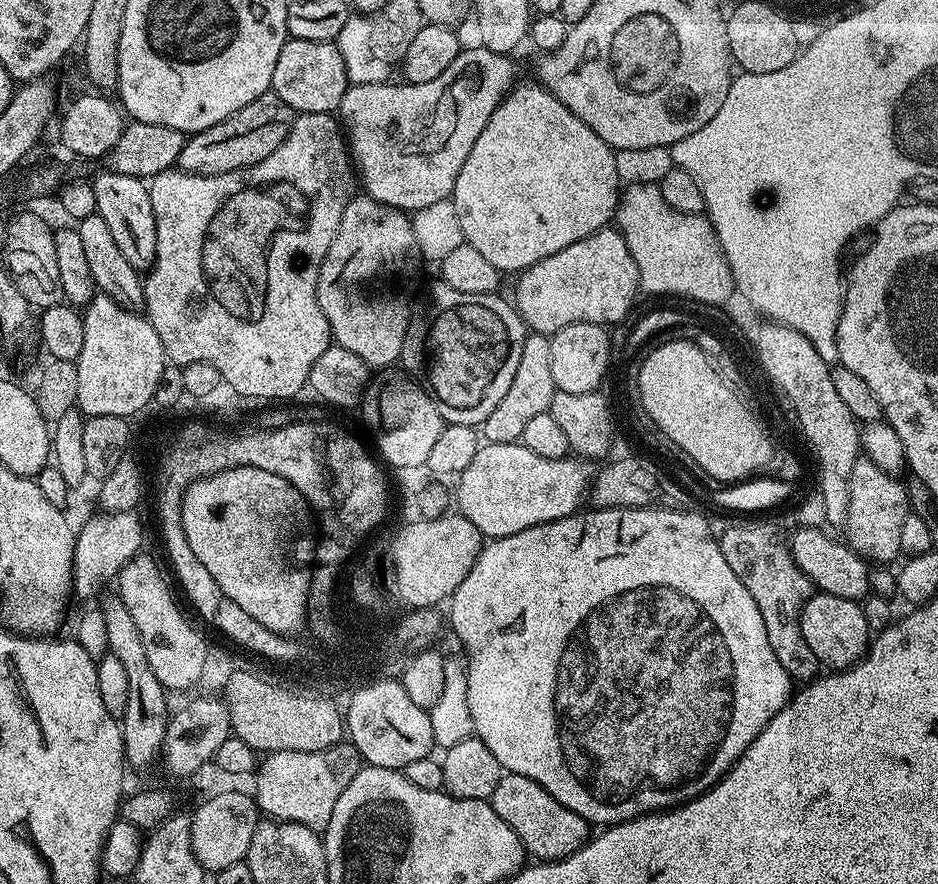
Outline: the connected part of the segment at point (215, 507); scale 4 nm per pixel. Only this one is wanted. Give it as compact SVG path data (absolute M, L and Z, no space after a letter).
M238 466L196 480L186 489L180 503L179 531L186 534L191 559L196 559L197 565L214 577L223 599L238 602L238 606L263 628L283 636L291 637L305 627L318 540L308 504L286 478L278 478L278 474L269 474L254 466Z

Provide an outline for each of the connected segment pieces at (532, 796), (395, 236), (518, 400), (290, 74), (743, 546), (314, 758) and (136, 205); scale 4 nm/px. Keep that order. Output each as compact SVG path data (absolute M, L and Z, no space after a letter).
M509 772L501 775L490 803L494 814L498 814L498 818L502 818L502 822L514 830L514 834L518 834L525 853L537 861L566 858L583 848L590 839L589 821L574 814L574 810L562 806L554 794L522 774Z
M367 194L353 195L351 202L346 206L346 211L342 214L342 223L338 225L338 234L334 234L334 242L330 242L330 250L326 250L326 258L320 267L318 274L318 286L316 287L316 297L318 306L322 314L326 316L326 322L332 331L332 338L335 344L342 346L350 352L356 354L369 369L384 370L389 366L395 365L400 360L402 346L404 345L404 335L408 329L408 317L410 315L410 300L408 304L408 287L412 284L412 279L416 276L416 267L421 267L422 261L416 250L416 239L412 229L412 221L409 213L400 211L394 206L386 206L378 202L373 196Z
M529 331L522 342L522 359L518 371L510 382L510 390L502 397L502 402L486 414L482 425L482 436L489 444L514 444L522 438L522 430L538 414L548 410L550 398L557 392L554 377L550 371L550 339L545 333Z
M289 38L282 46L278 54L278 62L274 65L274 78L272 79L271 91L286 102L293 112L331 112L335 113L339 109L342 98L349 88L348 75L346 74L346 64L342 62L342 54L331 40L314 42L313 40L293 40Z
M732 524L724 533L719 533L720 549L722 558L726 558L726 563L734 574L750 590L750 598L758 606L758 614L762 614L762 622L766 622L766 638L770 638L770 650L774 650L774 658L782 662L782 670L793 682L811 682L821 675L822 665L820 659L806 646L806 638L802 638L800 633L800 610L804 607L806 591L800 584L801 573L798 571L796 563L791 558L776 560L776 528L772 524Z
M341 742L317 752L270 752L259 761L254 773L254 799L265 817L277 821L301 823L323 833L330 822L334 802L350 786L362 767L358 750L351 742Z
M107 170L101 172L97 180L91 181L96 215L102 218L102 222L106 222L126 262L130 262L130 266L134 266L137 272L147 273L156 257L156 223L148 184L138 178L130 178L130 174L114 174Z

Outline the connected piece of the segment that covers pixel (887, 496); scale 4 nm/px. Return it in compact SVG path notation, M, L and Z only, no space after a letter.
M863 454L857 456L850 474L850 510L842 525L843 531L848 531L846 543L865 561L880 566L891 565L891 560L901 555L902 522L906 522L910 511L908 492L896 480L893 473L882 470Z

